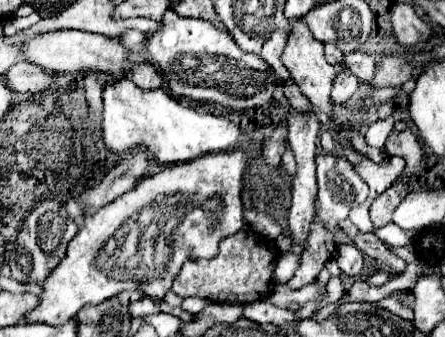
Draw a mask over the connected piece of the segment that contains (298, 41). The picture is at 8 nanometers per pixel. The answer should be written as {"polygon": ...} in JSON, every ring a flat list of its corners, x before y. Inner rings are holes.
{"polygon":[[290,20,290,28,288,28,288,42,286,42,286,48,282,52,282,62,284,66,288,68,292,80,300,86,302,94,312,102,314,108,318,108,320,112,324,112,328,118,332,118,336,124,342,124,342,126,360,126,362,120,364,120,364,112,360,110,350,110,346,106,334,106,330,102,330,88,332,88,332,82,334,82,334,74,336,74,336,68,326,64,326,58,324,58,324,48,318,40,314,40,312,32,308,30,308,26,302,22,302,20]]}

